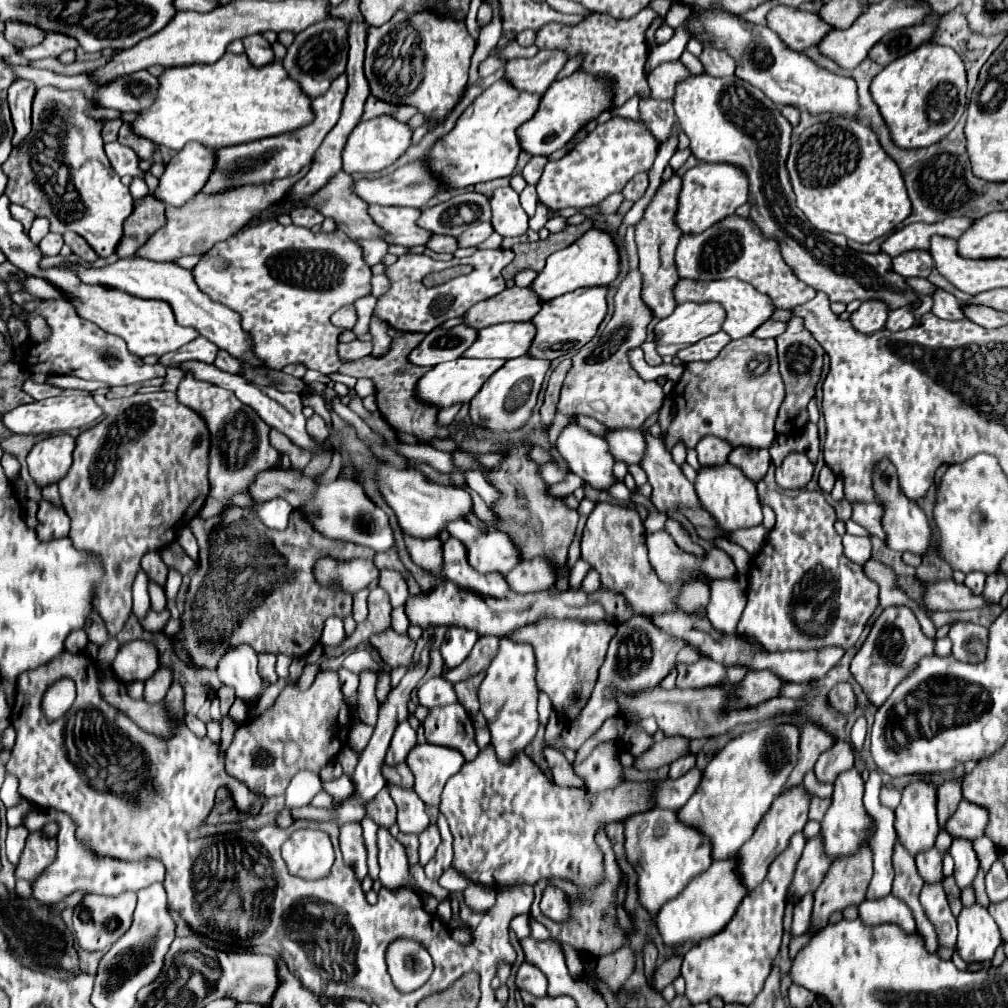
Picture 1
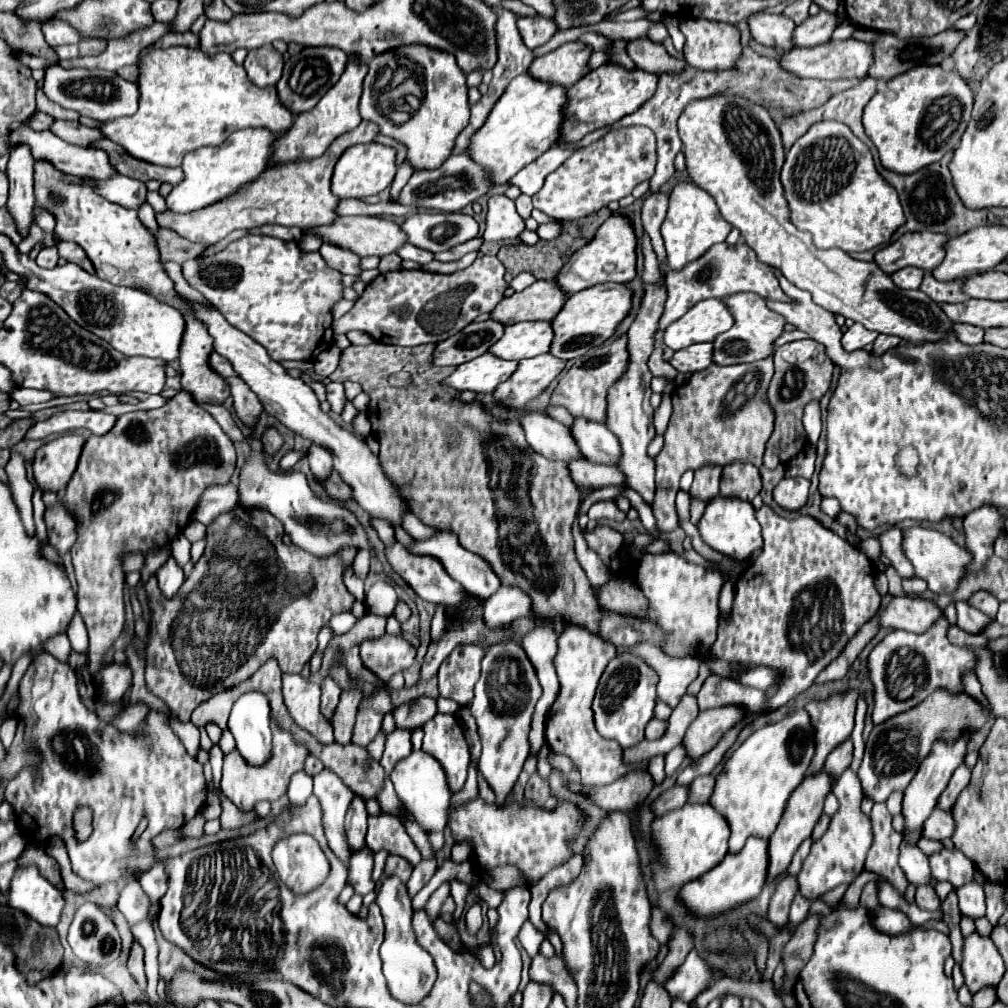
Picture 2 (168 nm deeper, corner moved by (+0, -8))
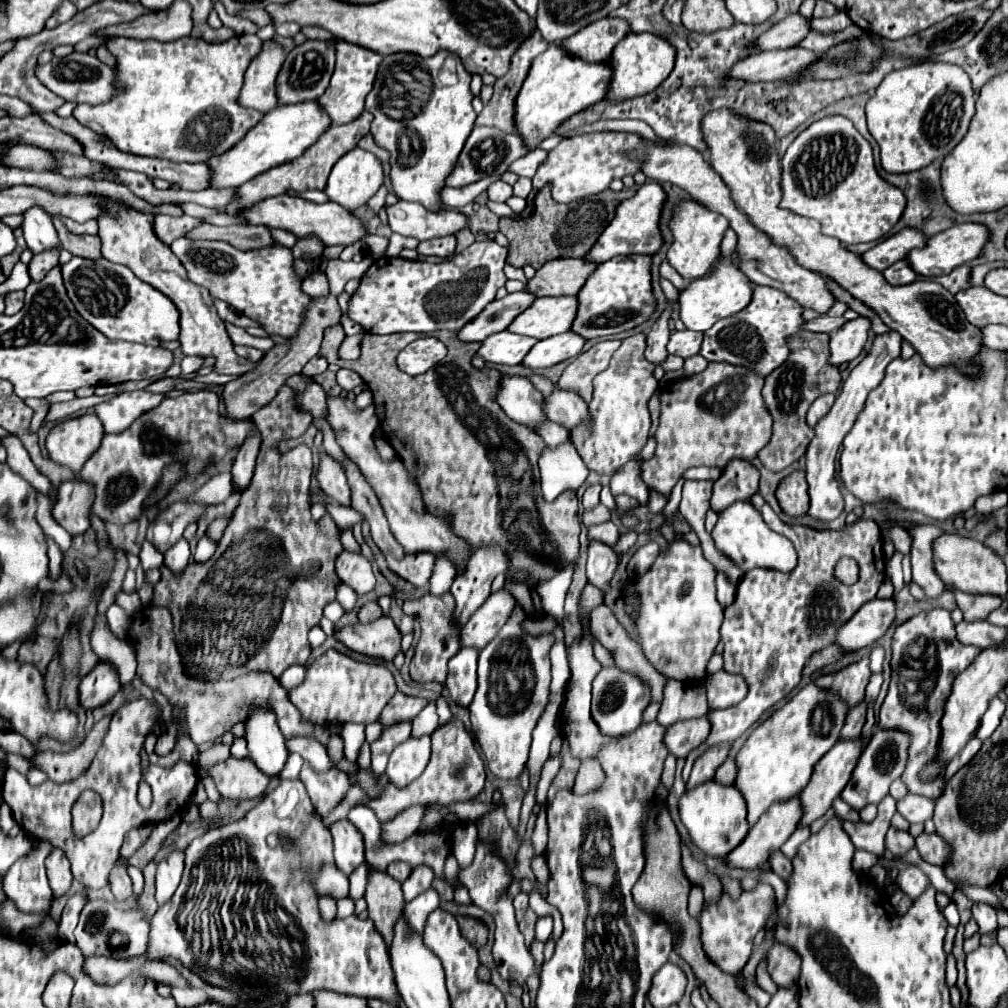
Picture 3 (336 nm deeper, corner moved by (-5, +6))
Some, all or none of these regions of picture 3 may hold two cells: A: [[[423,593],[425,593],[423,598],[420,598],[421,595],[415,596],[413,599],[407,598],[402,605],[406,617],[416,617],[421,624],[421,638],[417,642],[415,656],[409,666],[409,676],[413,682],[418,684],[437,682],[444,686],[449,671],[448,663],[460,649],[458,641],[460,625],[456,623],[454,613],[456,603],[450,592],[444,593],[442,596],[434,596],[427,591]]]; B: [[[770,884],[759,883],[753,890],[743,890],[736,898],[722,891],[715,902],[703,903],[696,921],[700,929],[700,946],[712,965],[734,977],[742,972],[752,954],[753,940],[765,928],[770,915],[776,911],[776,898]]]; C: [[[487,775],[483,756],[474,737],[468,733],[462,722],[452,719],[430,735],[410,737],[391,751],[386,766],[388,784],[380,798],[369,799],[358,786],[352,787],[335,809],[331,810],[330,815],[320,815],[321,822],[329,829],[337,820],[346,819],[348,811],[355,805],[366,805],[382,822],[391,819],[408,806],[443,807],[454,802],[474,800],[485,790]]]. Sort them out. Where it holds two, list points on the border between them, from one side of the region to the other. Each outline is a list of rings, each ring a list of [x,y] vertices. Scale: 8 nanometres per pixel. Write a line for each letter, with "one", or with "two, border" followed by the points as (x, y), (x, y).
A: one
B: one
C: two, border (430, 735), (430, 756), (418, 777), (403, 787), (396, 787), (390, 782), (388, 783)

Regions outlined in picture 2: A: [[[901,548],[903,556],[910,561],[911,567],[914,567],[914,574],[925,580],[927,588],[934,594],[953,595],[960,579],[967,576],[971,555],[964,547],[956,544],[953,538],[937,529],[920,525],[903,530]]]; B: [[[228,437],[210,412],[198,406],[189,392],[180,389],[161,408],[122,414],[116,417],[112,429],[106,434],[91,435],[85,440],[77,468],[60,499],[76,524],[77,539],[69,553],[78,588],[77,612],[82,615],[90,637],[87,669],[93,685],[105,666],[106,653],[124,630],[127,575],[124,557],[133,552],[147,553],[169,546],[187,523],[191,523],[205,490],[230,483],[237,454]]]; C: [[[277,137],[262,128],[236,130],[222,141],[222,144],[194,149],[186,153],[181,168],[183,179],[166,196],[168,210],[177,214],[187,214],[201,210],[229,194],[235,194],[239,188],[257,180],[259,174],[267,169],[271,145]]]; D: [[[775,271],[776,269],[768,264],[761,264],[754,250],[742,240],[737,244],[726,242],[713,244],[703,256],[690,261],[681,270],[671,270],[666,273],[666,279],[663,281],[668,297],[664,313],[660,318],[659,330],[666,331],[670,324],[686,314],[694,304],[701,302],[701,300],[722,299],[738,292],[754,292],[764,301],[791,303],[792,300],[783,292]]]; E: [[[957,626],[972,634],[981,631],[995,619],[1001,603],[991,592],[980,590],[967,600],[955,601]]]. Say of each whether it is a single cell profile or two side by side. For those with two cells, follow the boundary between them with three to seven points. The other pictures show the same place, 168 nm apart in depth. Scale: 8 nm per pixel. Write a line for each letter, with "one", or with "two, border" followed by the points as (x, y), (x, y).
A: one
B: one
C: one
D: one
E: two, border (968, 601), (981, 611), (993, 619)

